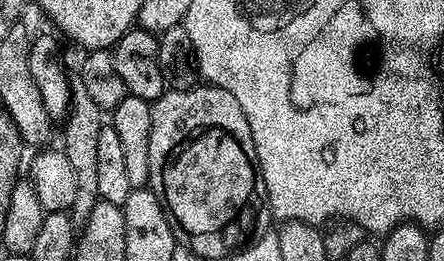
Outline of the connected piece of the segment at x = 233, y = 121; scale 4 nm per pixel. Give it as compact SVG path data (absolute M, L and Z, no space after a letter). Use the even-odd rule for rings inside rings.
M198 84L189 90L166 89L165 93L152 103L151 112L151 164L149 172L157 172L159 164L155 160L155 150L169 150L175 142L179 142L185 134L205 126L217 124L235 132L239 138L251 138L251 124L247 124L247 116L243 116L243 108L239 108L239 100L218 86Z

